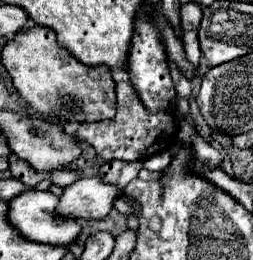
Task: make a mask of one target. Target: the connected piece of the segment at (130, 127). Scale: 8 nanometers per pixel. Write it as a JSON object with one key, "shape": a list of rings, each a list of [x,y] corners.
{"shape":[[[118,83],[116,85],[116,117],[110,121],[98,121],[98,123],[80,123],[76,137],[90,143],[96,153],[104,159],[120,159],[120,161],[140,161],[140,157],[148,157],[154,151],[164,151],[170,147],[172,137],[176,135],[174,117],[170,113],[156,113],[148,115],[138,93],[130,83]]]}

